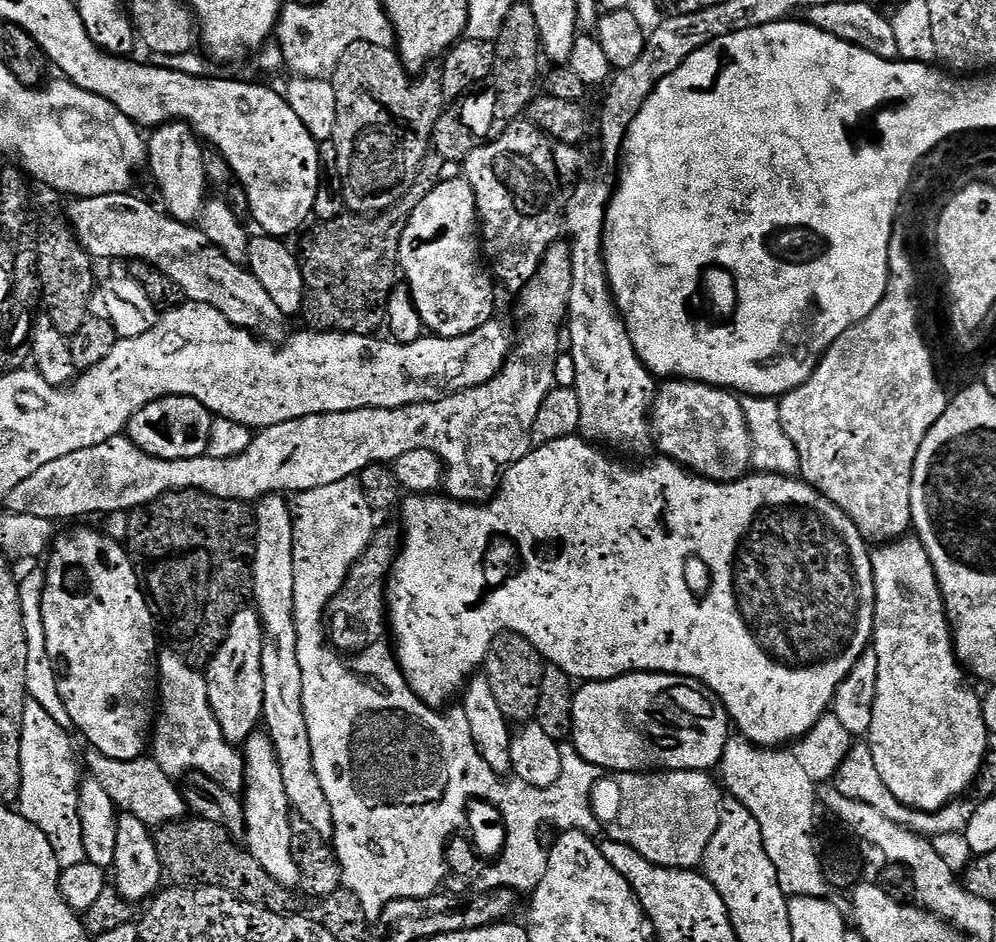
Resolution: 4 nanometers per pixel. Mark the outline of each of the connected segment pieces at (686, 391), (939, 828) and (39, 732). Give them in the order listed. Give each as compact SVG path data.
M672 378L659 385L650 413L655 447L661 457L681 464L689 472L733 484L752 468L752 439L746 426L741 397L727 388L700 384L697 380Z
M864 742L857 743L850 750L850 754L846 754L846 762L842 762L842 766L836 772L834 783L839 793L846 795L847 798L872 806L884 814L886 818L892 819L895 823L902 824L928 838L944 836L947 832L963 833L965 826L968 825L972 817L972 808L969 805L960 804L964 802L947 804L939 812L934 813L916 812L913 808L907 808L905 804L900 804L898 798L894 798L894 794L890 794L890 790L886 790L886 782L882 782L882 777L874 766L874 754L870 754L867 743Z
M29 698L22 714L22 786L18 811L50 838L61 869L85 863L82 822L78 818L82 775L76 769L76 752L68 735L69 729L58 726L38 702Z

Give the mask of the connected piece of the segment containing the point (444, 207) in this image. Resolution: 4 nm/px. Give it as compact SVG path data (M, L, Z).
M441 179L430 194L418 202L402 234L399 271L414 298L424 327L431 335L462 338L493 319L494 280L482 263L476 199L467 180Z

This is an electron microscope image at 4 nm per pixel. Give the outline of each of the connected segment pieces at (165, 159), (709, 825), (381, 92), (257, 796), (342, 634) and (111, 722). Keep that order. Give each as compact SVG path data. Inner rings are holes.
M183 122L162 124L147 137L147 142L147 165L152 168L152 176L160 187L160 196L165 204L163 207L168 215L186 225L199 221L200 211L206 203L204 191L209 191L210 185L204 169L205 149L196 133Z
M658 771L629 779L632 781L624 792L620 813L616 816L615 839L630 845L634 850L638 850L638 854L642 854L642 858L663 868L699 869L704 862L706 846L710 846L710 838L714 838L714 830L718 830L720 821L722 788L715 779L712 781L710 777L708 772Z
M365 40L354 42L332 71L330 81L337 98L337 125L332 140L338 150L336 172L344 195L344 207L349 213L379 216L402 200L410 185L416 183L416 174L432 146L432 132L446 107L439 75L428 75L413 78L392 48L374 46Z
M257 730L244 741L244 791L242 803L246 818L246 847L253 856L282 886L295 889L300 882L298 862L292 853L292 825L290 805L286 798L286 786L282 786L282 770L278 766L278 754L272 739L263 731ZM289 816L289 817L288 817Z
M377 527L367 550L348 571L344 587L333 596L326 611L326 636L337 653L355 654L385 639L386 589L390 583L393 563L401 548L402 532L399 527Z
M72 528L69 532L62 531L55 537L51 543L50 555L47 557L48 568L44 572L44 593L42 594L42 622L46 630L46 650L52 659L52 665L56 667L56 674L58 676L58 694L62 694L62 702L66 702L66 711L69 712L72 719L72 728L75 731L80 731L86 739L92 743L91 747L95 751L101 752L108 760L138 760L145 755L146 749L150 744L150 733L154 727L154 661L157 659L157 649L150 646L150 626L148 625L148 618L152 614L152 605L146 595L145 589L142 587L141 573L136 571L135 566L132 565L132 557L129 556L127 547L121 541L112 540L109 536L104 535L103 531L92 528Z

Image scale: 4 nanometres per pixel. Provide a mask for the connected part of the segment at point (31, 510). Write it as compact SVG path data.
M564 242L552 244L550 250L546 250L534 278L530 278L530 282L526 282L518 294L520 305L516 308L516 316L524 321L520 324L520 333L515 333L508 361L500 373L490 378L490 382L477 388L467 388L425 404L411 404L401 408L363 408L353 412L323 412L317 416L298 418L294 422L261 428L253 435L248 449L234 458L214 458L205 454L189 460L160 460L134 446L127 435L113 436L105 444L66 454L66 458L58 458L58 462L50 462L42 466L42 470L30 474L26 482L18 482L18 486L14 486L8 495L7 511L61 522L72 520L75 516L92 516L95 512L128 512L165 496L167 492L186 491L205 492L227 500L255 502L269 494L299 494L330 486L330 482L342 482L342 478L356 476L366 466L394 462L402 458L402 454L410 454L410 450L430 450L438 454L445 467L442 488L451 499L462 500L465 504L485 503L495 496L508 468L523 459L534 447L534 418L542 407L542 398L546 398L546 394L557 387L556 363L562 355L560 336L562 340L572 286L574 270L571 247Z

